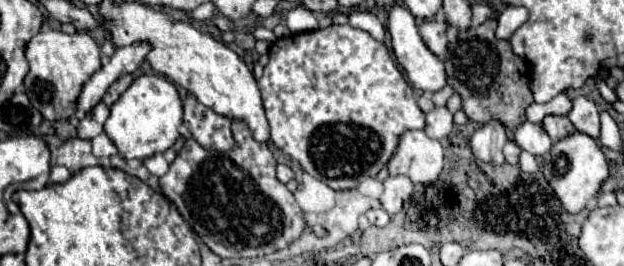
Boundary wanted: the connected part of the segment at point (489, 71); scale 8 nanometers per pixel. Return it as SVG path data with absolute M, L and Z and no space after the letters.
M488 18L484 24L476 26L476 28L468 28L464 32L458 34L456 42L450 44L448 52L446 52L446 74L448 74L448 84L462 96L462 102L464 102L464 112L474 120L474 122L490 122L492 118L496 120L508 120L508 130L516 130L516 126L520 126L526 116L524 116L524 110L528 104L532 104L532 92L528 88L528 82L530 82L530 70L526 66L524 60L520 60L512 48L510 48L510 42L508 40L498 40L496 38L496 20L494 18Z

